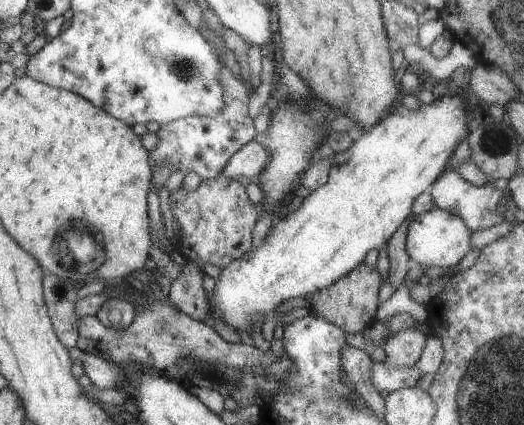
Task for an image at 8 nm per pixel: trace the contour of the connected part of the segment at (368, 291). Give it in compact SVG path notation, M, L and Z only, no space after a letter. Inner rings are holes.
M365 262L359 263L353 270L339 278L337 282L319 290L313 294L310 300L311 309L320 312L328 323L333 323L347 333L362 335L376 320L377 299L381 288L381 277L376 266L370 266Z

